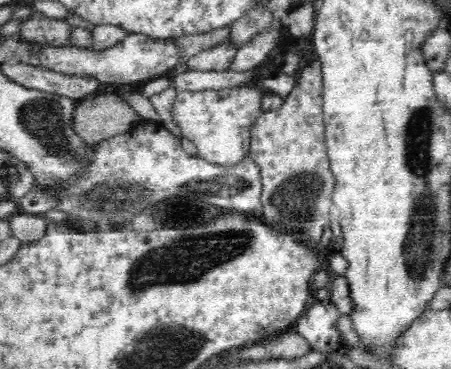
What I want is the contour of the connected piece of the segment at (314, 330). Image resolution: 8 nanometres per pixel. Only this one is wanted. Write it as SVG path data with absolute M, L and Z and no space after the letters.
M320 301L294 322L294 329L310 342L312 350L338 352L345 348L342 332L338 328L340 315L336 304Z

